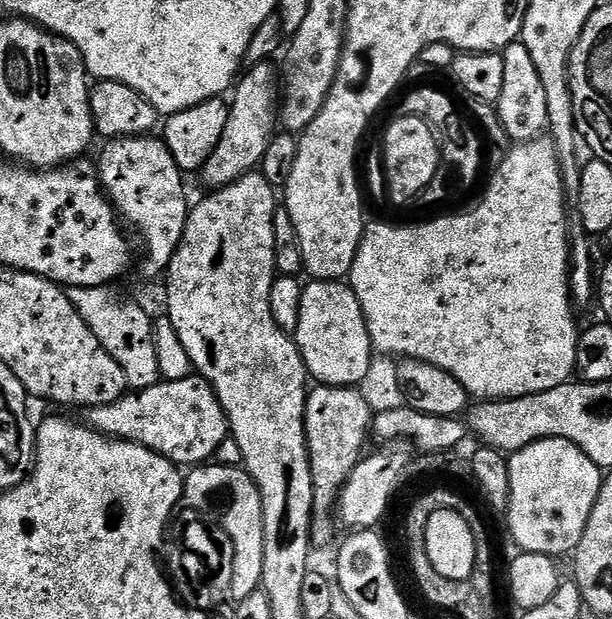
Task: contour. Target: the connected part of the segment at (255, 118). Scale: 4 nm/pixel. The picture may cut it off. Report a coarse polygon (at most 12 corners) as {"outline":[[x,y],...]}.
{"outline":[[272,63],[235,82],[222,139],[198,173],[212,191],[263,162],[278,125]]}

